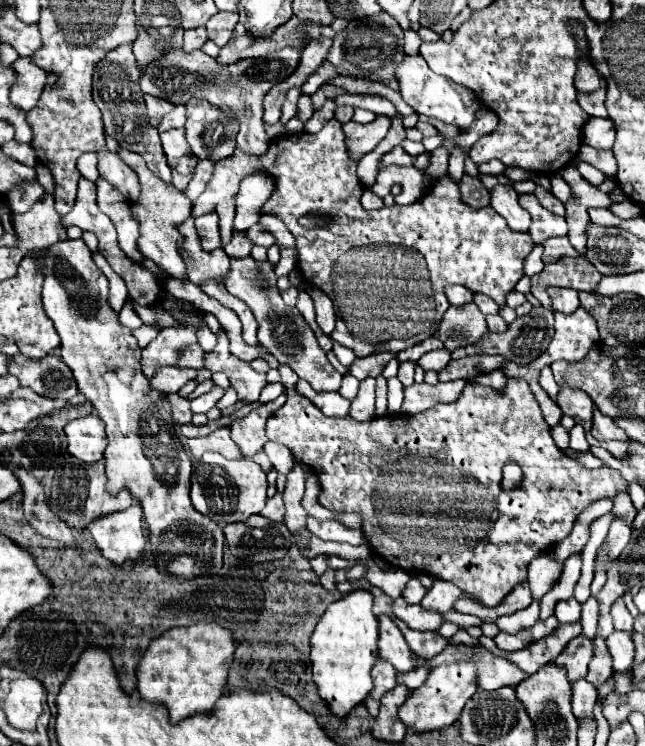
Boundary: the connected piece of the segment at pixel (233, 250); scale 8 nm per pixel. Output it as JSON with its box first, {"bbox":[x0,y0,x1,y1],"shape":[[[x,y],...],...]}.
{"bbox":[224,231,254,257],"shape":[[[234,231],[230,243],[224,247],[224,251],[228,255],[234,255],[234,257],[244,257],[244,255],[248,255],[252,251],[252,247],[254,247],[254,243],[246,237],[244,231]]]}

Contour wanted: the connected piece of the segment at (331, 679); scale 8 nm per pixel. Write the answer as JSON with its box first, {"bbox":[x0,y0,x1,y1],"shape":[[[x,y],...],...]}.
{"bbox":[310,591,378,717],"shape":[[[368,591],[348,593],[340,601],[328,605],[310,637],[310,665],[318,695],[336,717],[346,717],[370,695],[370,669],[376,663],[376,647],[378,623],[372,613],[372,595]]]}

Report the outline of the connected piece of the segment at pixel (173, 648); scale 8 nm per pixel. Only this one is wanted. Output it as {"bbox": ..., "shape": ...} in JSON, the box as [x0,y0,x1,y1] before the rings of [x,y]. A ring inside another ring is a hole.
{"bbox":[136,623,236,723],"shape":[[[196,623],[190,627],[176,627],[168,629],[164,635],[152,639],[146,653],[142,655],[138,667],[136,667],[136,689],[140,691],[140,697],[148,703],[160,703],[168,709],[170,723],[178,723],[186,717],[192,717],[196,713],[212,711],[214,703],[222,697],[226,687],[228,669],[234,659],[236,645],[232,643],[232,635],[224,631],[218,623]]]}

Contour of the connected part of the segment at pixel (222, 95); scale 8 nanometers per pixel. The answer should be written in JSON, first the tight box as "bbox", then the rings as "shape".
{"bbox":[140,47,302,157],"shape":[[[286,47],[260,59],[242,59],[240,63],[224,67],[202,51],[188,53],[184,49],[166,49],[162,51],[160,59],[146,65],[140,73],[140,89],[142,93],[168,99],[176,105],[186,105],[186,101],[190,101],[192,97],[206,97],[210,103],[214,103],[222,111],[228,111],[240,121],[240,133],[236,139],[238,149],[248,155],[260,157],[268,151],[270,145],[270,139],[262,129],[262,99],[266,95],[266,89],[270,89],[278,81],[284,81],[298,67],[300,57],[302,53],[298,49]]]}

